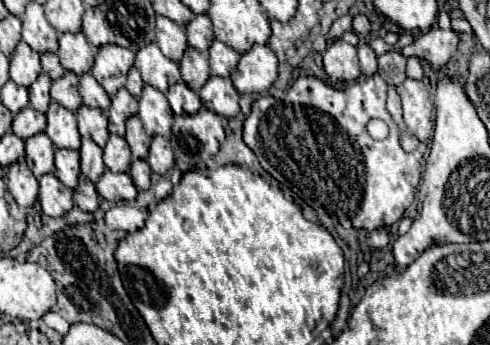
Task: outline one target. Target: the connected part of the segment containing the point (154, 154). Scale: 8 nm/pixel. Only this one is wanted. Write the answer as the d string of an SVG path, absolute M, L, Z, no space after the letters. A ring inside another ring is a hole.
M154 135L146 161L152 167L152 171L160 173L160 175L166 173L168 169L172 169L174 167L174 153L172 153L170 141L162 135Z

